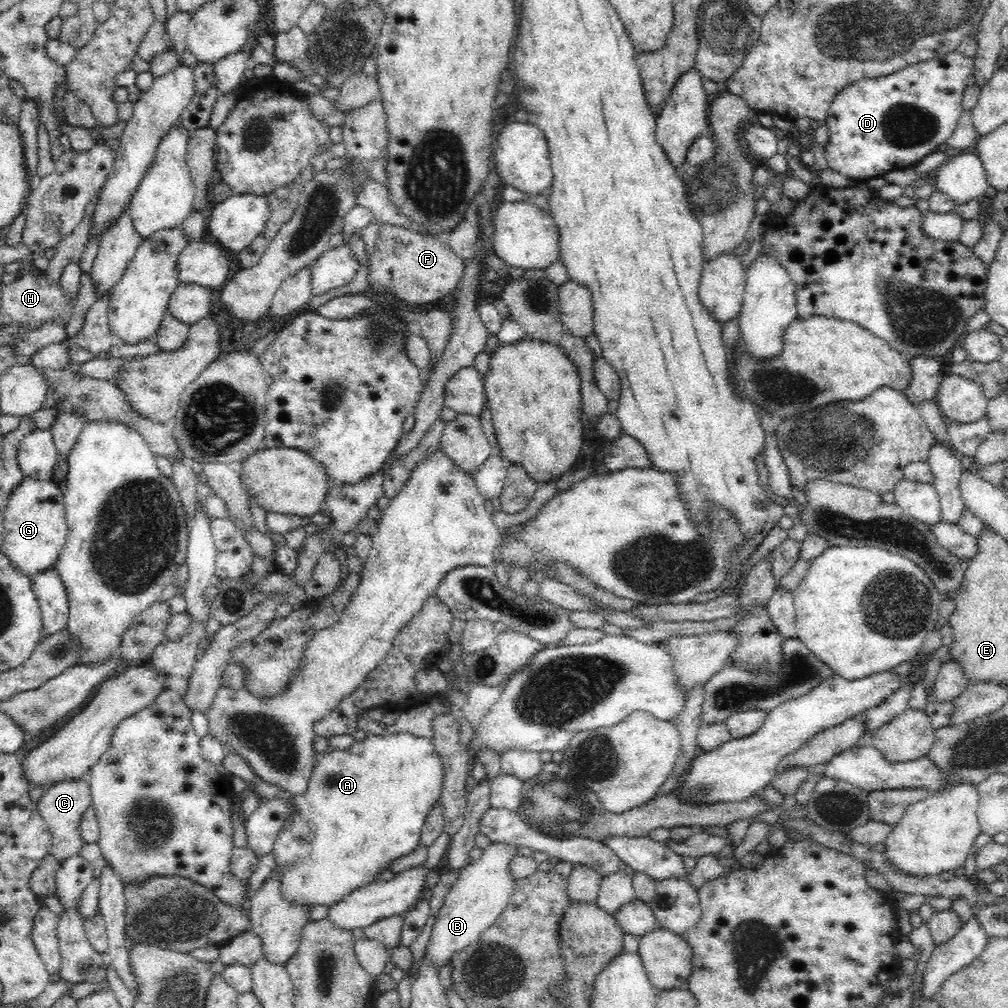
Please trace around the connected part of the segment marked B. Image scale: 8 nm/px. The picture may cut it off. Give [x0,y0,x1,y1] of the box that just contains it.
[426,843,519,968]

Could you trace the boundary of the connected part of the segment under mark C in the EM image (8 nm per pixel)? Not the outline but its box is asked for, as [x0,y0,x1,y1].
[37,774,93,861]

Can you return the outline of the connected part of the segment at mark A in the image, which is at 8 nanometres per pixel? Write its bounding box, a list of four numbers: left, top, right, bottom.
[272,732,446,906]

